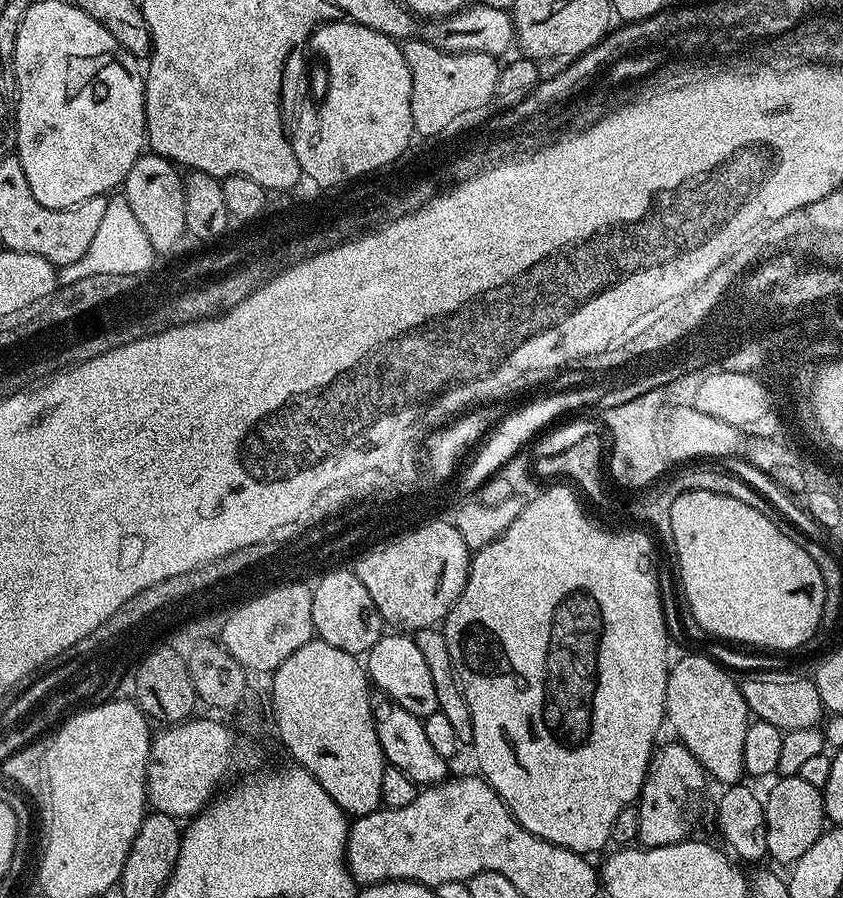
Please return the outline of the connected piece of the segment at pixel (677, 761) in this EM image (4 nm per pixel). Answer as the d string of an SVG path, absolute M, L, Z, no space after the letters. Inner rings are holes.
M661 743L653 751L648 776L638 797L638 841L645 848L674 846L689 839L688 807L699 802L706 781L705 770L698 758L694 758L684 744L671 743Z

